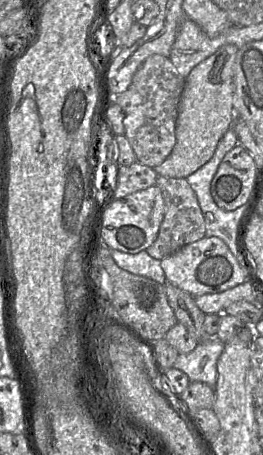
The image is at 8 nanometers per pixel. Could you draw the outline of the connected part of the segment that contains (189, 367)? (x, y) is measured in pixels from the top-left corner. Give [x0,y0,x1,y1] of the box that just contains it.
[173,337,223,391]

